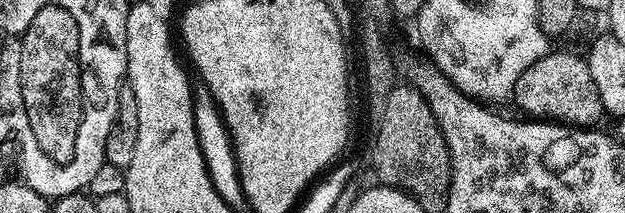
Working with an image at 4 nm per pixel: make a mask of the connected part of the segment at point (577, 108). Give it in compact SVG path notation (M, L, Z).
M554 52L545 53L539 61L532 63L532 67L528 67L528 71L524 71L524 75L520 75L520 79L516 79L512 101L526 112L523 114L534 119L559 119L580 127L603 120L600 91L596 91L596 83L592 83L592 71L588 71L585 56Z

